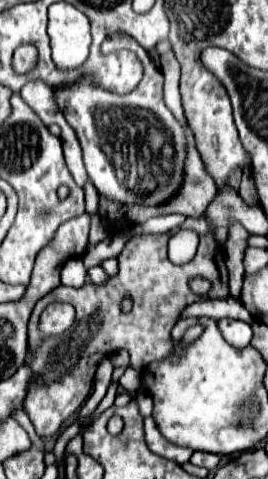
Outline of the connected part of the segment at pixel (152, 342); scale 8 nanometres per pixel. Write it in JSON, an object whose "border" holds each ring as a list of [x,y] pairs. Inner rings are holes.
{"border":[[[196,220],[196,232],[200,234],[198,252],[184,266],[172,264],[166,254],[168,240],[176,230],[180,230],[180,226],[164,234],[134,234],[126,242],[124,250],[118,254],[120,272],[116,274],[116,278],[108,278],[100,286],[92,282],[84,284],[82,288],[58,286],[36,302],[28,322],[28,354],[32,366],[36,364],[36,372],[32,376],[32,382],[28,384],[24,412],[34,424],[38,436],[54,436],[60,430],[62,422],[70,414],[80,410],[92,390],[100,358],[125,349],[129,351],[131,367],[142,371],[150,362],[162,360],[164,356],[168,356],[168,352],[172,352],[172,326],[188,304],[200,300],[200,296],[194,296],[194,292],[188,288],[190,278],[202,276],[212,282],[208,298],[228,298],[228,270],[224,264],[222,248],[216,246],[216,238],[212,238],[212,226],[208,226],[208,220]],[[126,294],[134,298],[134,308],[128,314],[118,310]],[[56,300],[70,302],[76,308],[76,322],[72,330],[66,330],[56,338],[44,338],[44,334],[40,334],[38,330],[38,318],[48,302]]]}

